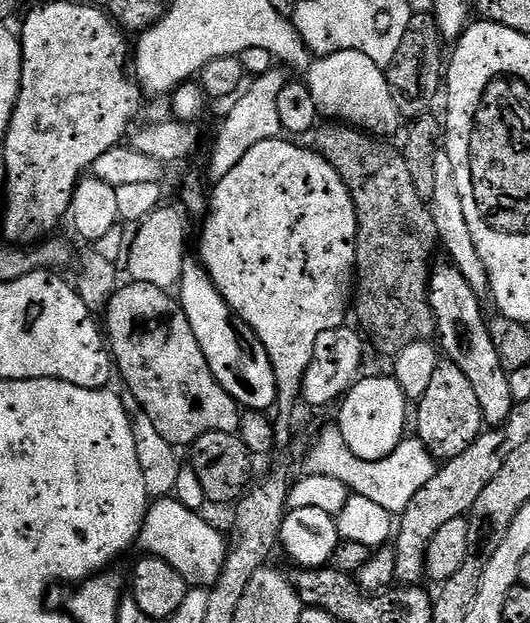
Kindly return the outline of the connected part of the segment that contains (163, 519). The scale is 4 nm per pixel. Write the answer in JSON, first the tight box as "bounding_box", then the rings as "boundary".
{"bounding_box":[139,499,230,587],"boundary":[[[157,499],[149,506],[149,511],[145,515],[145,521],[141,524],[141,532],[139,534],[139,545],[145,548],[144,552],[150,557],[158,557],[167,563],[171,563],[171,567],[175,567],[175,571],[179,571],[179,575],[183,575],[183,579],[188,581],[193,587],[212,587],[219,579],[219,575],[225,566],[225,556],[229,554],[230,546],[225,545],[225,537],[212,525],[209,521],[201,518],[202,514],[196,509],[188,509],[183,503],[176,499]]]}

